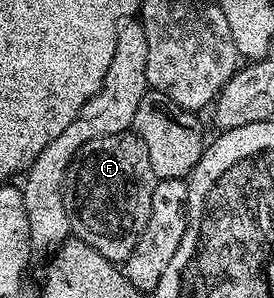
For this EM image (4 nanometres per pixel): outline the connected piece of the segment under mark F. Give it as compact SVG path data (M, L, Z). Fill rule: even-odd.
M136 133L91 140L77 152L71 166L71 191L77 194L77 204L71 207L72 234L111 262L124 264L151 217L157 180L147 161L147 145Z

